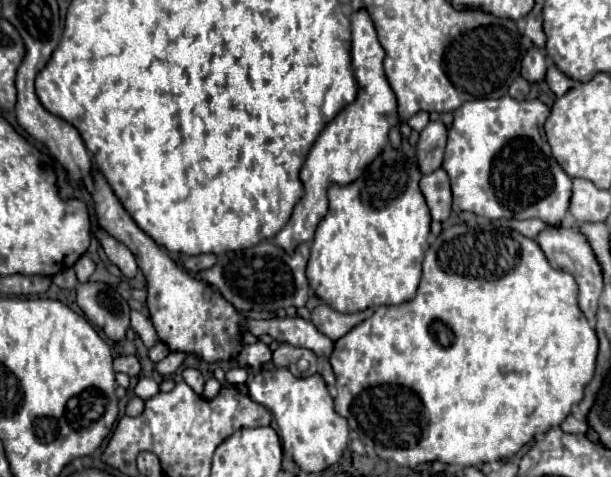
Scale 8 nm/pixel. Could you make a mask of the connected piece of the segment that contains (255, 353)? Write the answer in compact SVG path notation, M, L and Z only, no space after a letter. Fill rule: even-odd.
M256 341L254 345L244 345L242 351L234 359L242 367L260 369L264 363L268 363L272 359L272 351L264 341Z

